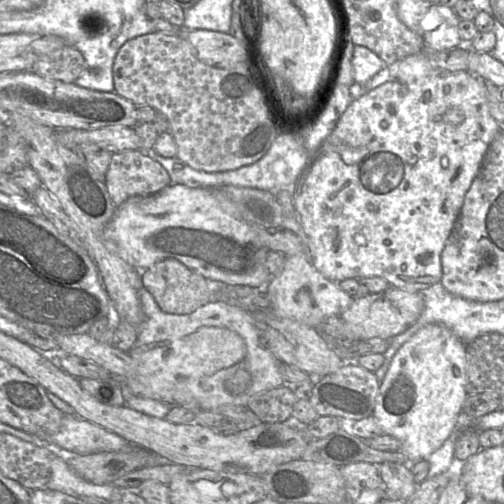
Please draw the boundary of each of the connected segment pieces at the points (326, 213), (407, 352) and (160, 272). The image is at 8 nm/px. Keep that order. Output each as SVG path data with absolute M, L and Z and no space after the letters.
M467 71L438 72L411 84L391 79L367 93L356 93L331 134L318 152L311 155L308 166L291 186L296 214L306 236L307 255L313 266L336 283L348 278L382 277L390 286L409 292L422 292L440 283L441 253L460 214L465 194L498 132L499 128L489 112L486 82Z
M428 324L417 331L393 356L387 373L380 383L372 417L383 429L401 443L400 452L410 461L427 460L449 438L457 425L467 397L466 345L441 324Z
M174 258L155 263L140 273L142 286L153 296L162 312L176 315L190 314L213 299L209 280L192 272Z

